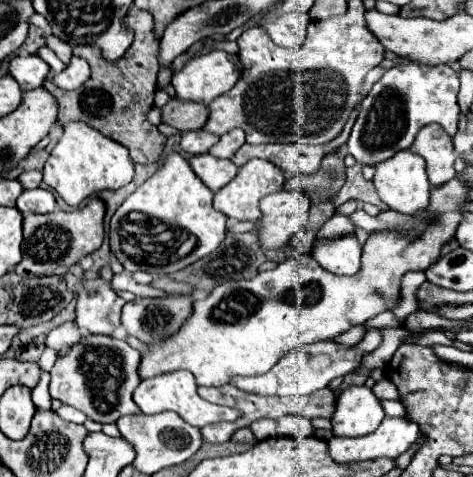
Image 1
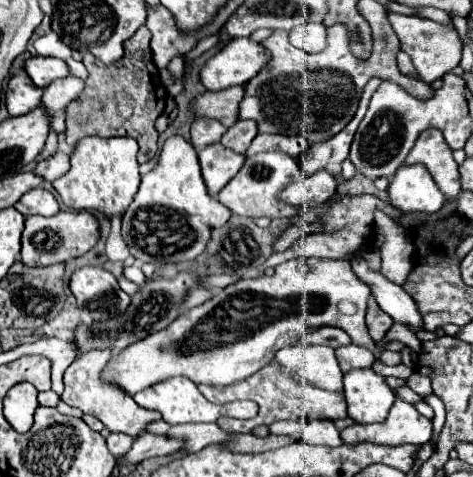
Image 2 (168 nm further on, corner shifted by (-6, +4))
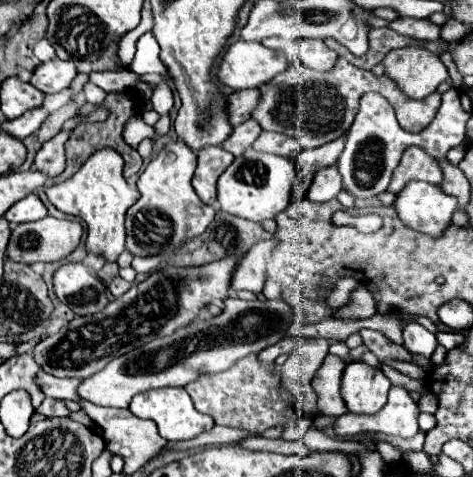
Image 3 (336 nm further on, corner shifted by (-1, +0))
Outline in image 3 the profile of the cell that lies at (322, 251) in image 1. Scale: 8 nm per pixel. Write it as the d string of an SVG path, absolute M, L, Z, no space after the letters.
M407 323L403 329L403 345L407 351L411 351L415 355L423 355L423 357L431 359L431 355L437 349L437 339L423 325Z

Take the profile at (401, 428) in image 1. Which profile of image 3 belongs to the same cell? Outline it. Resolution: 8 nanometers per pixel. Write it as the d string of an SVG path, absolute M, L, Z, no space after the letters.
M393 385L387 405L377 415L353 415L345 413L337 417L333 429L339 437L353 437L361 433L385 433L397 437L413 437L419 431L417 425L419 407L411 399L405 387Z

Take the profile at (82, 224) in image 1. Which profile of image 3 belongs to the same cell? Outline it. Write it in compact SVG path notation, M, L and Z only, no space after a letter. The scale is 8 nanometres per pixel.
M45 217L33 223L21 223L13 229L9 245L7 245L7 257L11 257L13 261L19 263L35 263L35 261L59 261L63 257L67 257L81 239L83 227L77 221L59 221L55 217Z

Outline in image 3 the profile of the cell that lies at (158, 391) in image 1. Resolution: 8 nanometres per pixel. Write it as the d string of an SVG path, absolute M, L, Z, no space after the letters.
M165 387L165 389L139 393L133 397L129 411L141 419L155 421L161 437L165 437L167 441L187 441L187 439L193 439L193 437L209 431L215 425L209 415L203 415L193 407L189 393L185 389L177 389L177 387Z

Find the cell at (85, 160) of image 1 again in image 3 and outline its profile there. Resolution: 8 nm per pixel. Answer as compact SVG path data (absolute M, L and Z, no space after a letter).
M103 149L93 153L71 179L59 185L49 185L45 191L51 205L55 205L59 211L67 215L83 219L89 225L85 251L93 255L103 255L109 263L117 261L117 257L125 251L125 227L123 227L125 213L139 199L139 191L127 185L121 171L123 171L121 155L113 149Z

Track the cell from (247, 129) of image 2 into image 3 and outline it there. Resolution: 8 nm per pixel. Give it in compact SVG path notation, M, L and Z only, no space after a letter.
M249 119L249 121L245 121L233 129L231 137L223 143L223 149L233 153L235 157L239 157L239 155L243 155L245 149L249 149L253 145L253 141L259 137L261 131L263 131L261 125L253 119Z

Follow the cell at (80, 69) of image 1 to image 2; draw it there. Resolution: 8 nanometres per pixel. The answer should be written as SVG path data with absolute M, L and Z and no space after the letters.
M74 75L56 79L54 83L50 83L44 89L44 97L42 97L42 105L46 107L48 115L62 111L70 101L74 101L84 91L84 85L86 85L86 81L78 79Z

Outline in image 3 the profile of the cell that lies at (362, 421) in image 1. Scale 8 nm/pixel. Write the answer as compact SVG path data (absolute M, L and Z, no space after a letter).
M353 361L343 373L341 395L351 413L373 415L387 403L391 381L383 375L381 365L371 367L363 361Z

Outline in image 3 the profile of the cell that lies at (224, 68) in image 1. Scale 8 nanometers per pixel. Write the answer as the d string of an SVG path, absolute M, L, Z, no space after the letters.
M239 39L223 57L219 79L231 89L261 87L289 67L289 57L281 51L263 47L257 41Z

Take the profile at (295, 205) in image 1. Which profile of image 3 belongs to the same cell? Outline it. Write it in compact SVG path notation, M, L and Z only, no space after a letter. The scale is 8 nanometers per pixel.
M337 165L323 167L321 171L317 171L315 183L319 183L319 201L329 201L329 199L337 197L339 191L343 189L341 187L341 173L339 173Z

